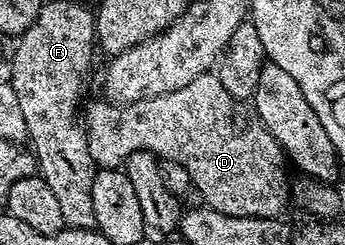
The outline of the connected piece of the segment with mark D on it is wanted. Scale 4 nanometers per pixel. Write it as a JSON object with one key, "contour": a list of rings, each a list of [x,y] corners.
{"contour":[[[217,74],[201,75],[196,77],[196,81],[188,81],[184,89],[135,103],[119,106],[109,101],[101,102],[87,102],[84,107],[88,149],[95,168],[118,169],[133,151],[151,151],[159,160],[167,159],[176,161],[176,165],[184,165],[184,169],[188,169],[191,188],[202,194],[201,202],[213,211],[232,217],[277,219],[283,214],[281,211],[285,209],[286,202],[289,199],[291,202],[292,183],[290,187],[290,179],[286,176],[288,158],[281,145],[245,102],[234,99],[224,89]]]}

